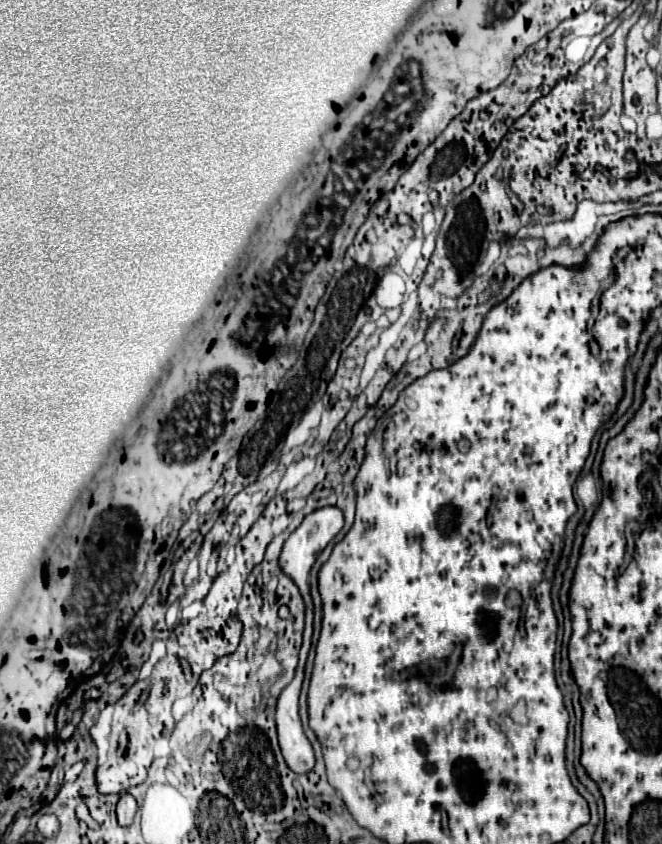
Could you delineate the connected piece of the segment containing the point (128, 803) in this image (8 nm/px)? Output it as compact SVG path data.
M121 793L121 799L117 803L117 821L123 827L129 827L133 823L133 817L137 813L137 803L129 793Z

